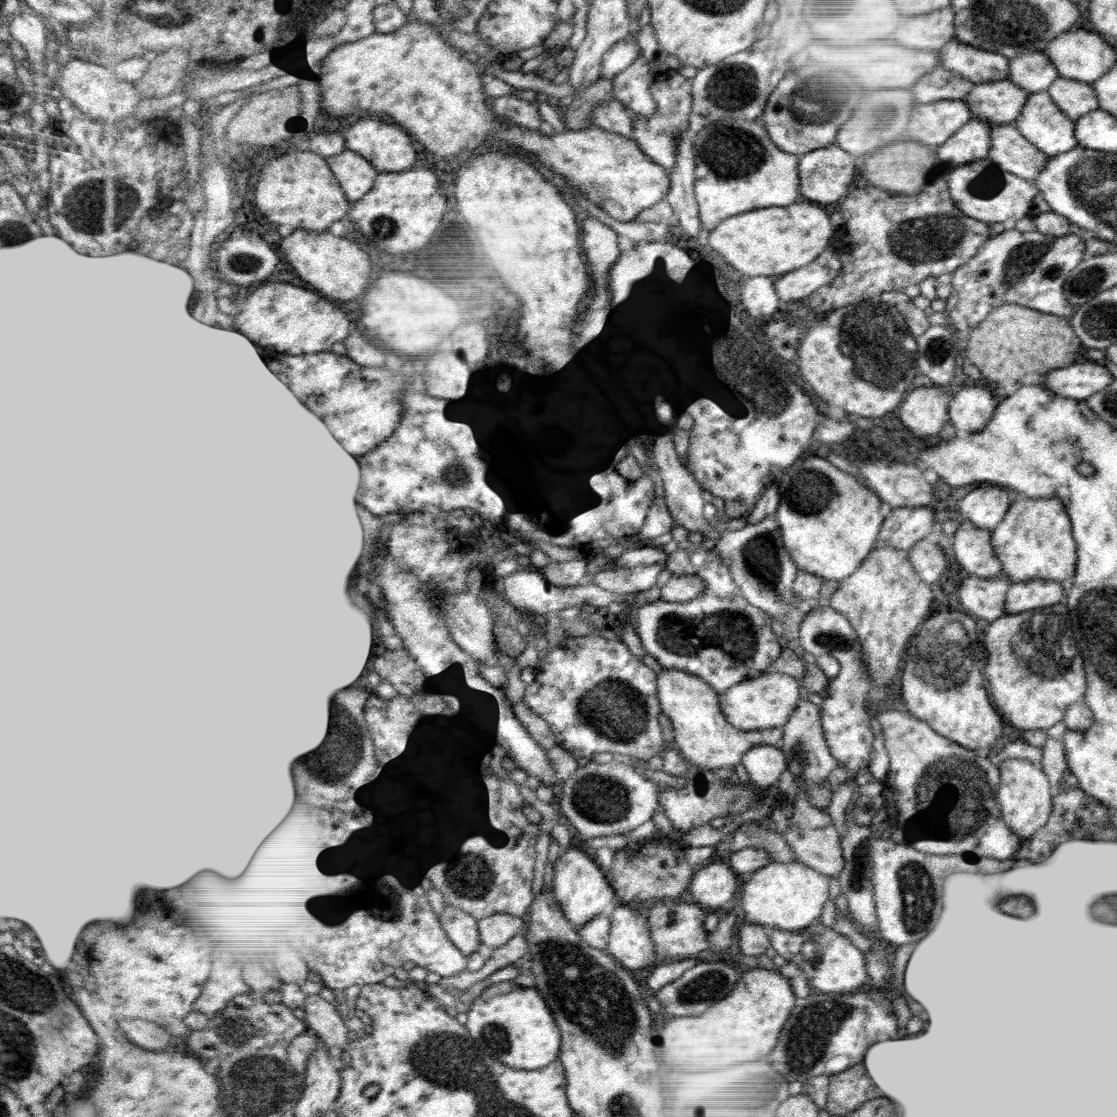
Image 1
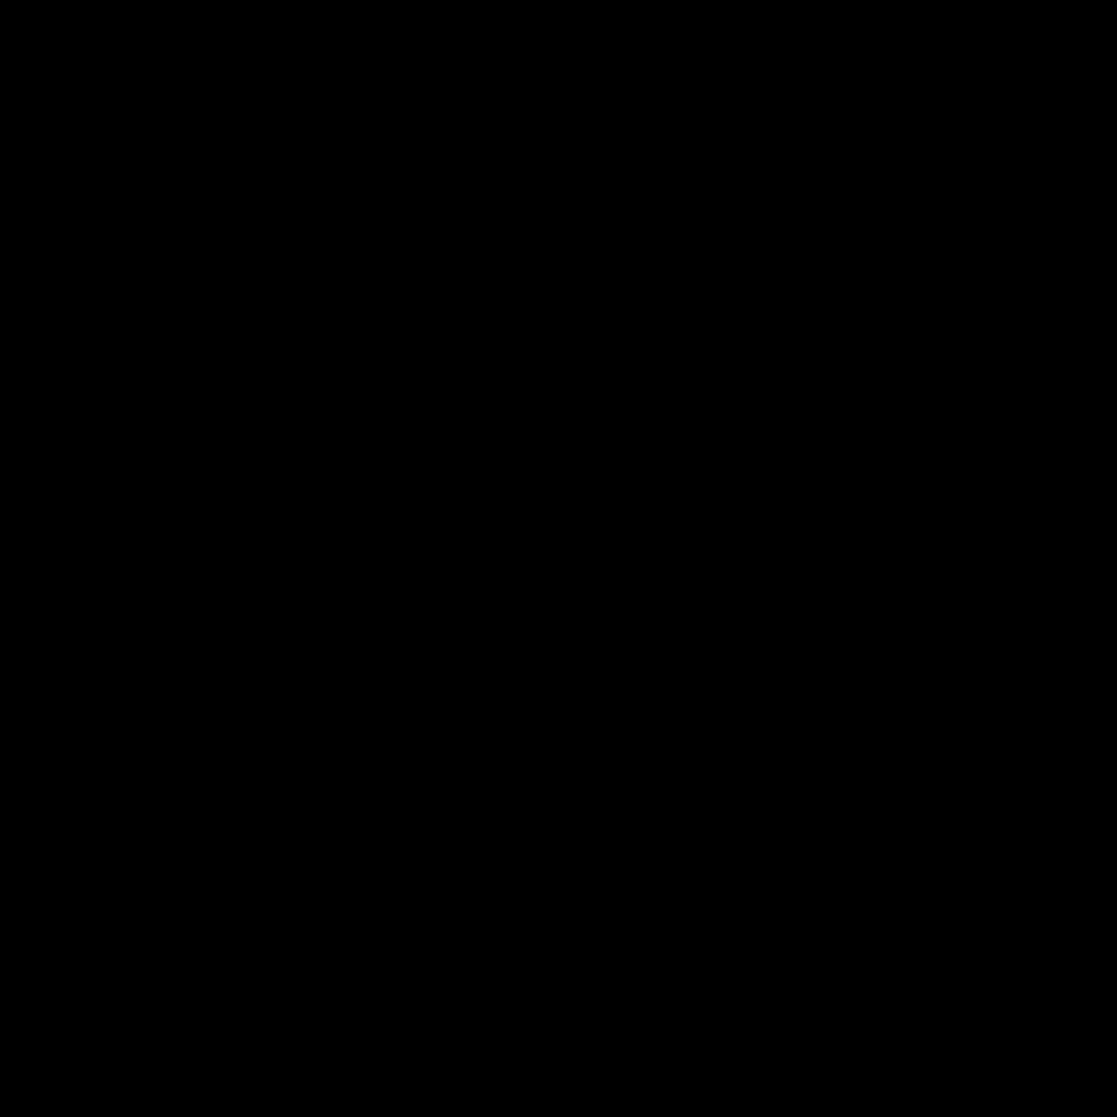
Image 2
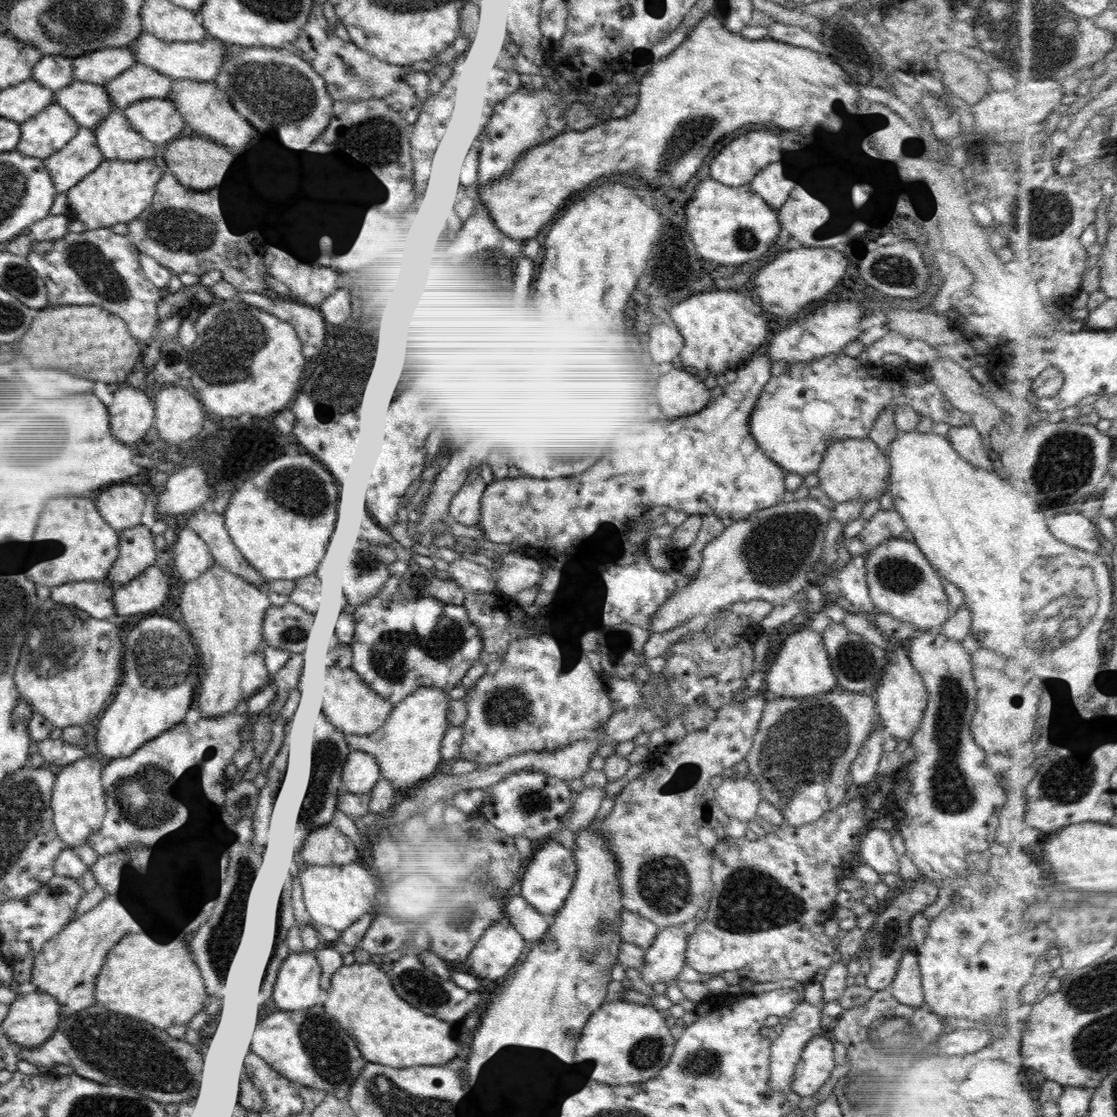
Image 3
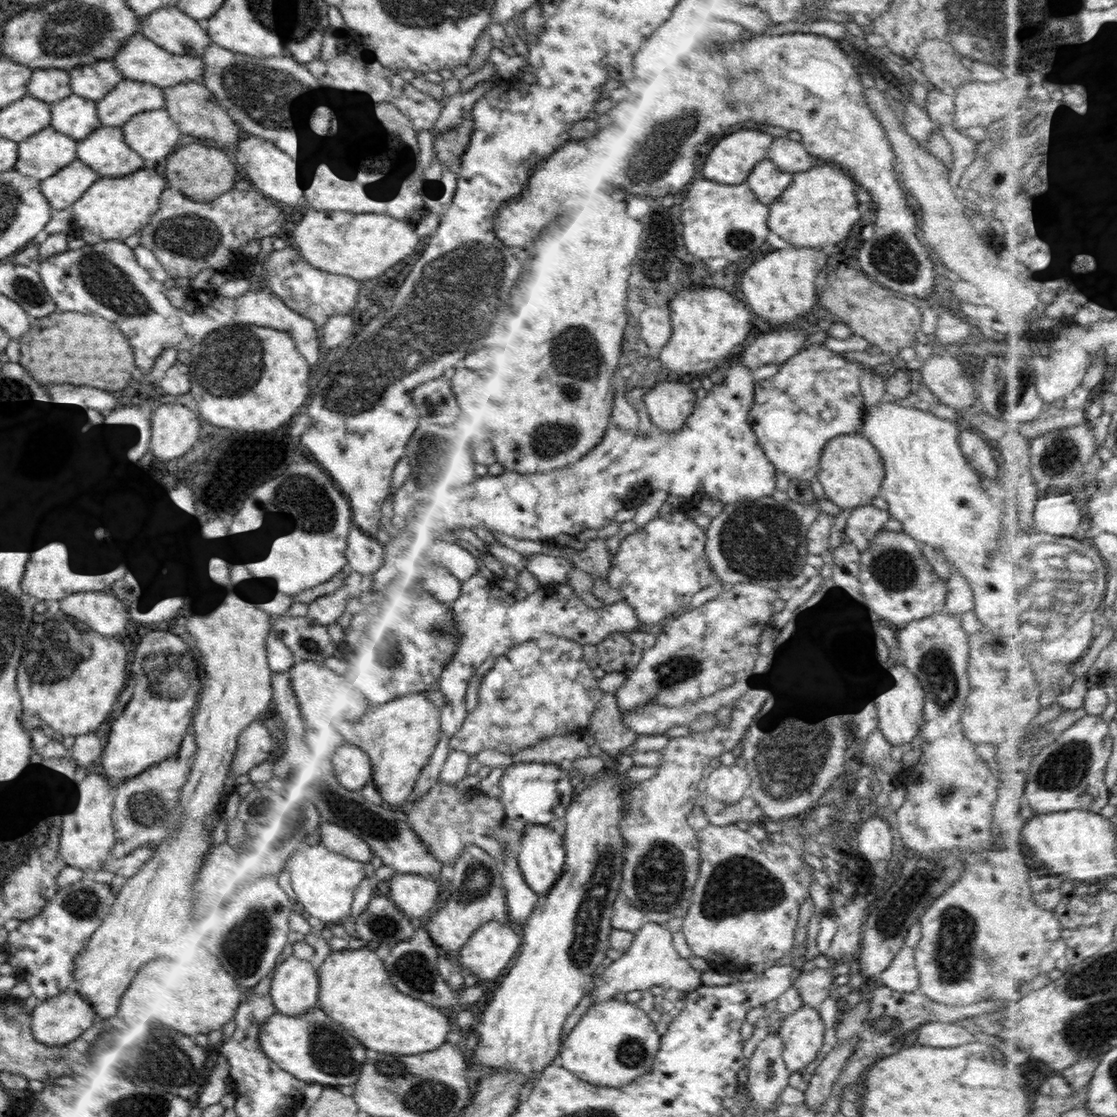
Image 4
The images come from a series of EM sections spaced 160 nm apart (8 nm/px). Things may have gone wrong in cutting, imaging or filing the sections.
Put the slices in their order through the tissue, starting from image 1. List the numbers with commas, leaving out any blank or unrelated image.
1, 3, 4

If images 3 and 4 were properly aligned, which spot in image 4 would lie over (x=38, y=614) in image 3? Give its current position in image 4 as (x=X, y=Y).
(x=43, y=623)

